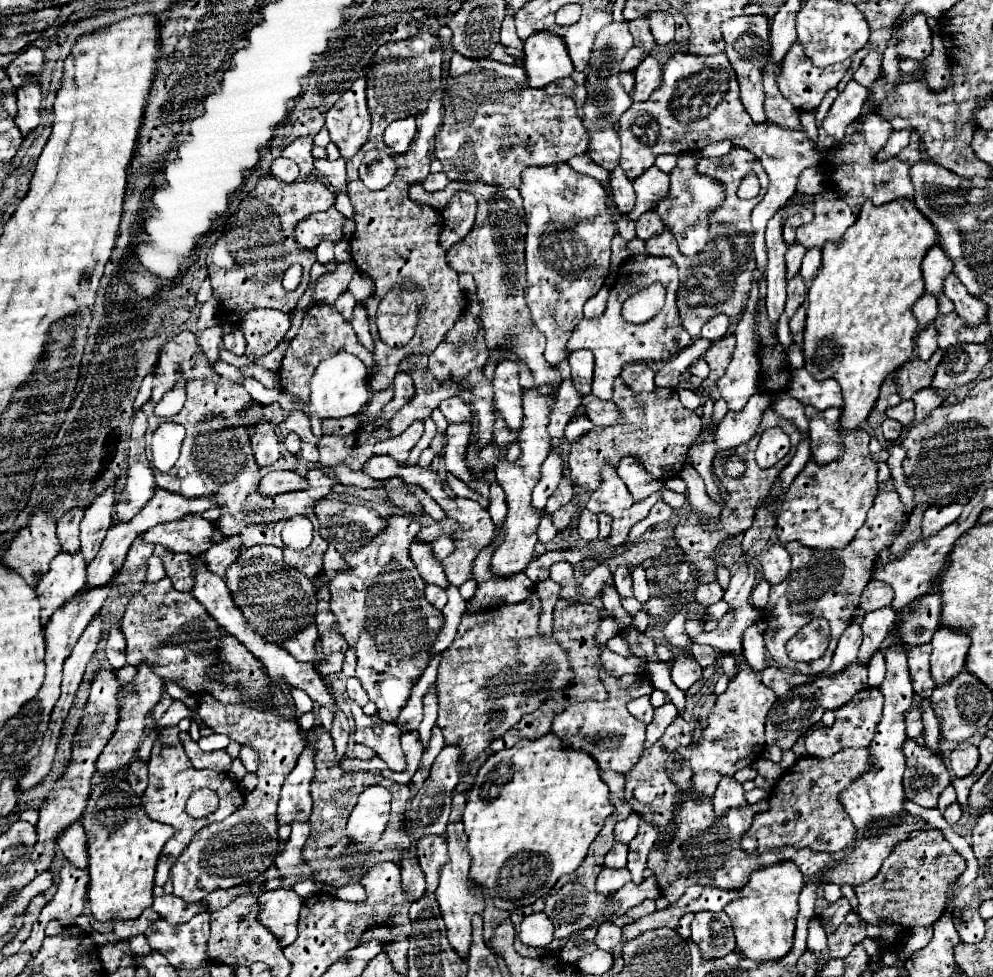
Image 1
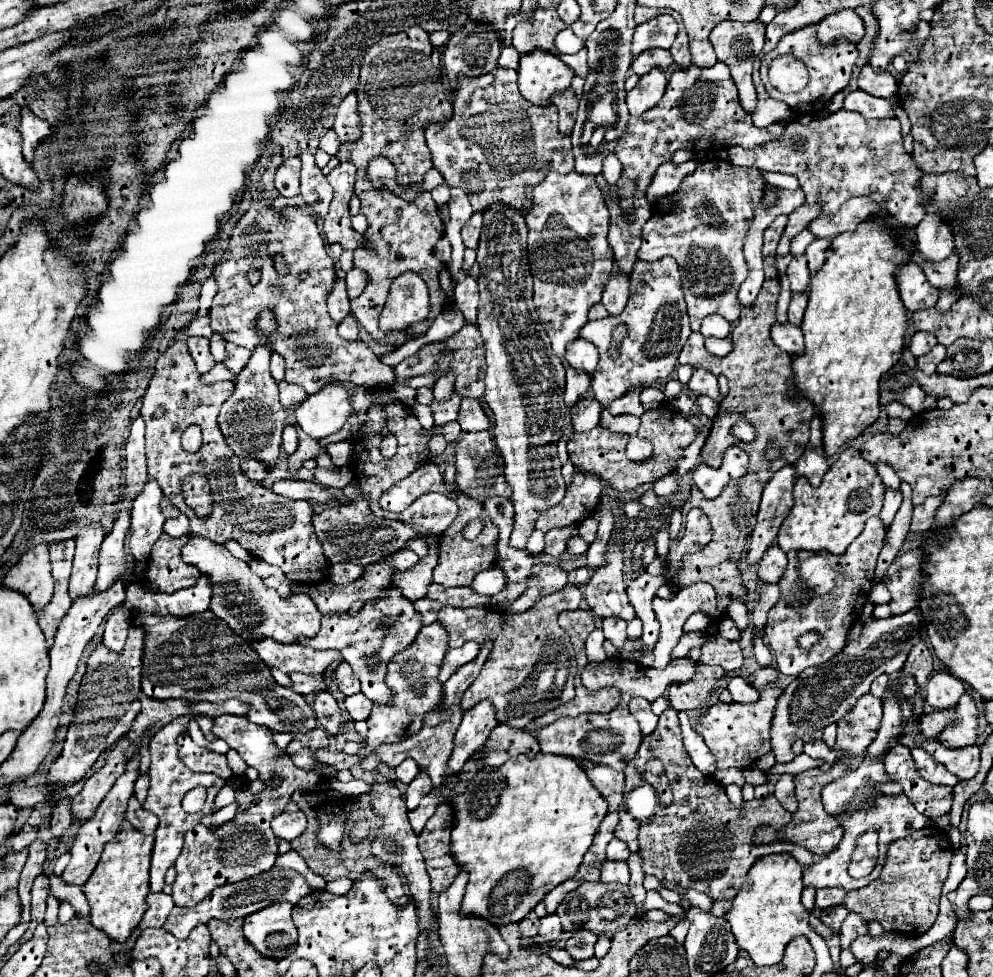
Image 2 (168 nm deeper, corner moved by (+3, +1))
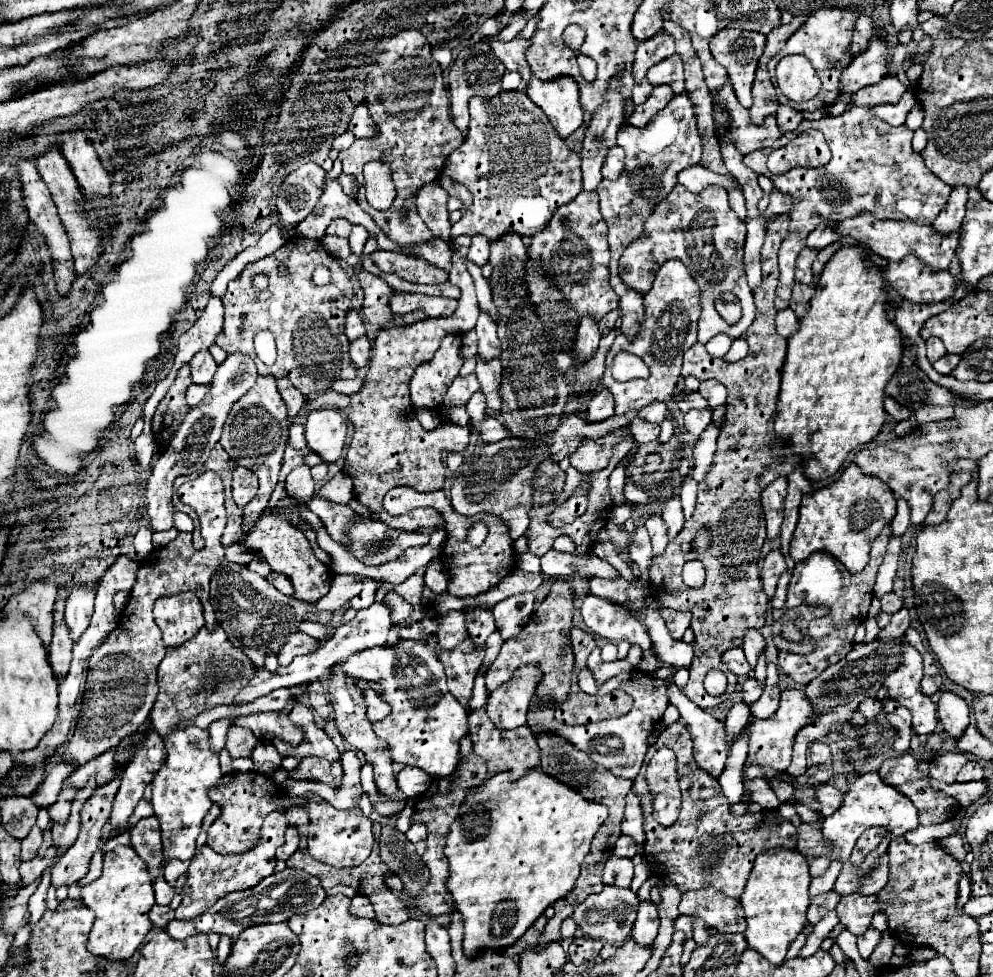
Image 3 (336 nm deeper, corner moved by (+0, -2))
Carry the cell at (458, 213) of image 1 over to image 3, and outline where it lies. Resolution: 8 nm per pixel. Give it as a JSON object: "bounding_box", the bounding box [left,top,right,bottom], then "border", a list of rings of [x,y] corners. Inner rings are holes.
{"bounding_box":[468,234,490,266],"border":[[[482,234],[472,236],[472,244],[470,244],[470,250],[468,250],[468,260],[472,260],[478,266],[484,266],[488,262],[488,256],[490,256],[488,246],[490,246],[490,242]]]}

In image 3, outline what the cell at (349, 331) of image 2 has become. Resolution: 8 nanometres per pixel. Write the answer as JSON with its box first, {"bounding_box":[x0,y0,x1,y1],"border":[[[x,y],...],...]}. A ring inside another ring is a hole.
{"bounding_box":[350,336,370,368],"border":[[[366,336],[350,342],[350,358],[358,368],[362,368],[368,362],[368,358],[370,358],[370,340]]]}

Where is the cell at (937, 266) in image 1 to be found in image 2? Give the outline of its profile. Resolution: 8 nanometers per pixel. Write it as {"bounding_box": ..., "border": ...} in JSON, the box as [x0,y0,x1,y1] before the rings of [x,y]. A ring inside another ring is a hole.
{"bounding_box":[915,213,953,261],"border":[[[927,213],[915,231],[917,247],[927,261],[941,261],[953,251],[953,229],[941,215]]]}

